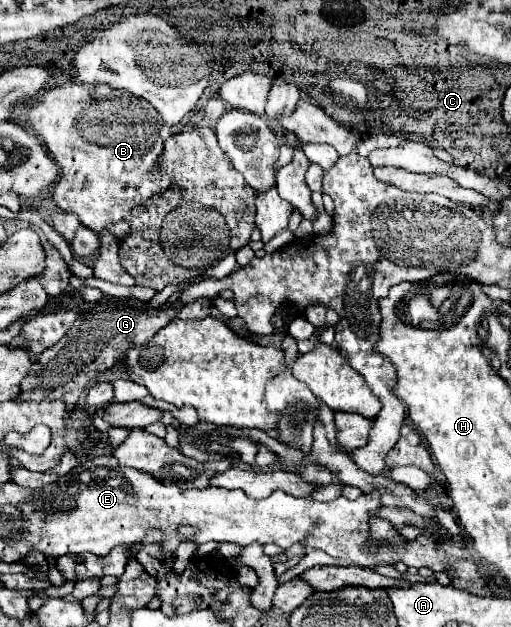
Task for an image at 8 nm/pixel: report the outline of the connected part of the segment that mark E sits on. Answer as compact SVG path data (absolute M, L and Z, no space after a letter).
M113 455L85 459L71 473L33 493L35 501L31 501L31 511L23 515L27 527L21 535L35 551L53 559L79 553L105 555L117 545L139 543L149 529L173 535L181 525L189 525L199 531L195 543L229 541L245 547L257 541L287 549L293 543L305 541L313 549L321 549L335 559L345 559L359 567L395 565L401 561L403 539L399 533L385 519L369 515L369 511L381 507L379 493L367 493L355 501L337 497L319 503L309 497L297 499L283 491L275 491L261 501L247 497L243 489L207 487L179 491L179 487L165 487L147 473L135 469L121 471Z

